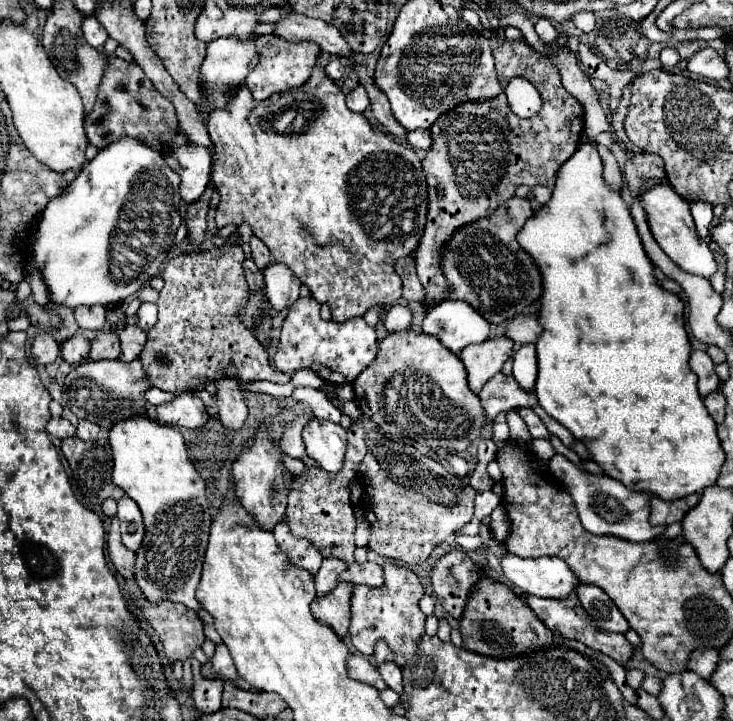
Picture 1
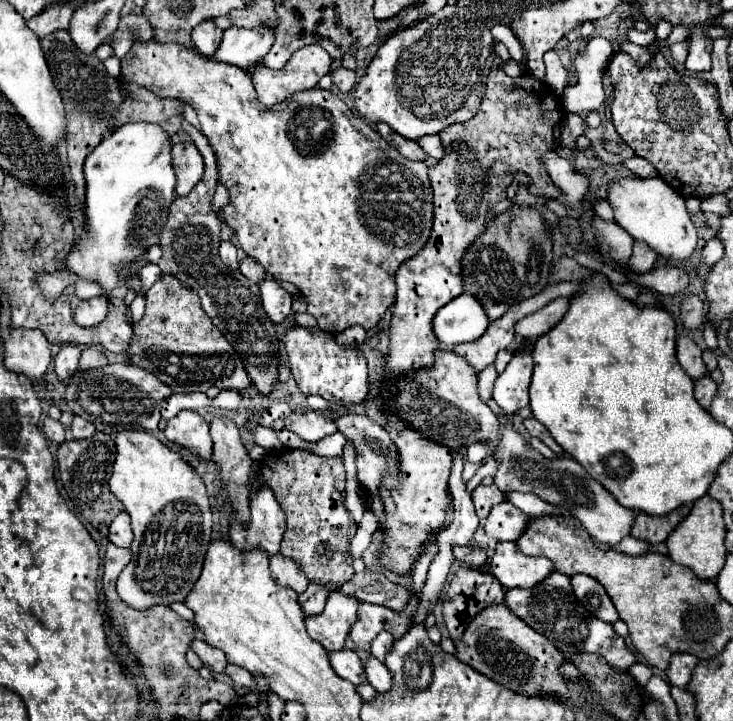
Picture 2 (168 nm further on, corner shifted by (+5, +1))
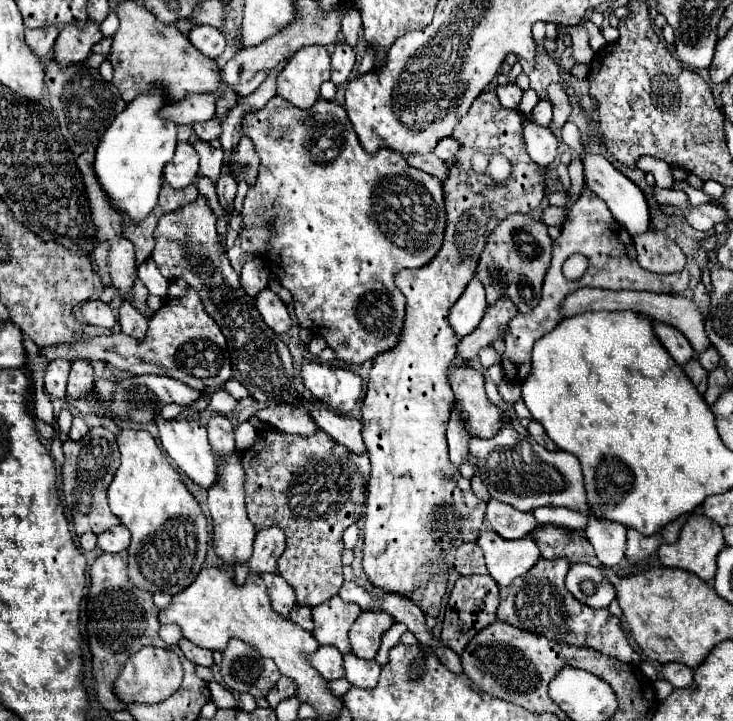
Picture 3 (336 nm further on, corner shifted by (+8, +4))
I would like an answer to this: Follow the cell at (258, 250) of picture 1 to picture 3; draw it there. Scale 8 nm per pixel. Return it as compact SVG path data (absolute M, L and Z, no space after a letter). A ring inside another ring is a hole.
M250 259L240 273L242 287L250 299L256 299L256 295L266 287L268 283L268 267L262 259Z

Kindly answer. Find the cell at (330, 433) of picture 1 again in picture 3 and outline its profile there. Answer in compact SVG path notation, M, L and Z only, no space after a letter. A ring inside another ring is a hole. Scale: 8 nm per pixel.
M272 405L272 407L258 411L255 416L262 423L268 423L274 429L280 429L284 433L308 437L308 435L314 435L318 431L316 423L306 413L306 409L302 409L298 405Z

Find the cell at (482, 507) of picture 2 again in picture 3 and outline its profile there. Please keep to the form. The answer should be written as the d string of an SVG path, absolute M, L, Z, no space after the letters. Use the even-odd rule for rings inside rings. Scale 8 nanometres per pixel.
M482 93L470 107L470 111L460 119L454 129L454 139L462 143L456 153L458 163L450 169L444 181L448 227L444 235L444 245L440 253L420 269L404 269L396 275L396 285L406 297L406 321L400 343L374 359L370 371L370 381L366 387L366 397L362 403L362 437L370 455L372 471L368 479L368 499L364 511L364 549L362 549L362 569L368 581L386 593L408 593L416 605L430 617L438 617L442 597L446 593L448 577L438 577L448 573L446 553L456 549L460 543L476 541L482 527L484 503L472 493L470 481L464 479L458 469L448 459L446 443L446 423L452 411L454 393L448 381L448 369L456 359L458 337L448 323L448 311L464 293L468 281L476 273L476 263L484 251L484 243L492 229L514 213L530 213L540 205L546 193L546 173L542 167L532 163L524 147L522 135L522 115L516 109L504 109L496 93ZM476 153L494 155L500 153L510 159L512 173L502 183L490 183L488 175L474 175L470 159Z

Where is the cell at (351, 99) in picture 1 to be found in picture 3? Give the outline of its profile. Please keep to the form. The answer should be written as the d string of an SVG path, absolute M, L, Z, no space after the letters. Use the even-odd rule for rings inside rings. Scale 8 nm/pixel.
M336 41L336 49L332 53L332 81L336 85L346 83L348 75L352 73L354 63L356 63L356 51L348 47L348 43Z

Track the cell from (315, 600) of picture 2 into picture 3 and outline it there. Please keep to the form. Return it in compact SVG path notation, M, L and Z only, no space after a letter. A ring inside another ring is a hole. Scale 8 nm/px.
M296 605L296 607L292 609L292 613L290 613L290 621L296 623L296 625L300 625L304 631L312 633L314 623L312 623L312 609L310 609L310 607L298 607L298 605Z

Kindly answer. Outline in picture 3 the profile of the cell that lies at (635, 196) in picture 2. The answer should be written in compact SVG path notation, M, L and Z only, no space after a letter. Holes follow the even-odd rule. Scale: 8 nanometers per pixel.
M578 147L574 151L578 153L578 157L584 165L584 183L586 183L586 187L608 205L614 219L618 223L622 223L632 237L648 231L650 229L650 211L648 211L648 203L646 203L646 197L640 191L640 187L636 187L628 177L624 177L604 155L590 155L582 147Z

